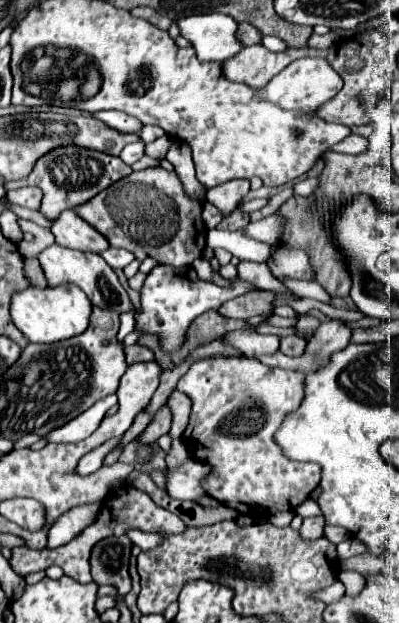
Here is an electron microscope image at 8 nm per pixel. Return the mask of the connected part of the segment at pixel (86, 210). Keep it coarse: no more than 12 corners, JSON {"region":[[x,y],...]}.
{"region":[[133,171],[75,213],[139,261],[187,267],[201,201],[175,171]]}

